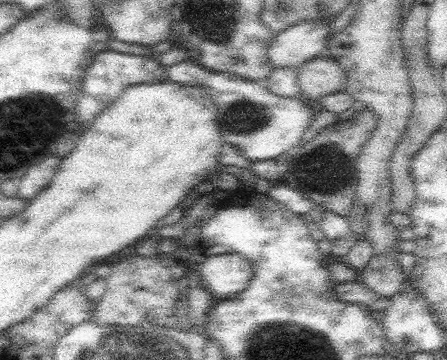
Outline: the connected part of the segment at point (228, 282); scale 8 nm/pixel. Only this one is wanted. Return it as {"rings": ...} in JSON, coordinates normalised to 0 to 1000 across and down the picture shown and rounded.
{"rings":[[[541,706],[468,711],[450,744],[450,769],[474,822],[501,831],[555,797],[564,764],[564,728]]]}

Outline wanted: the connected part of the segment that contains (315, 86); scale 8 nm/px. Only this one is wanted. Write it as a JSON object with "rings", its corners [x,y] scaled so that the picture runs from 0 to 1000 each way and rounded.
{"rings":[[[723,147],[669,186],[667,228],[676,264],[720,283],[725,267],[776,250],[779,217],[761,172]]]}

